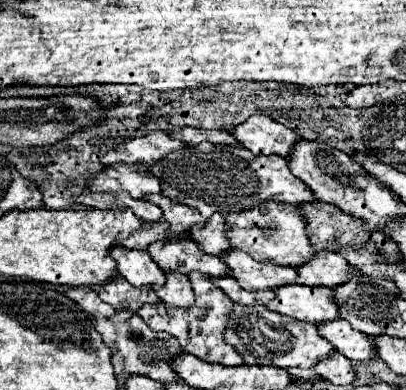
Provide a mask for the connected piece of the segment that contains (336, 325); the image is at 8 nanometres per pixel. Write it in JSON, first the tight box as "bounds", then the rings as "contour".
{"bounds":[317,319,371,363],"contour":[[[333,319],[333,321],[323,321],[317,325],[319,335],[325,337],[333,349],[353,363],[367,361],[371,355],[371,341],[365,333],[355,331],[347,321],[343,319]]]}

